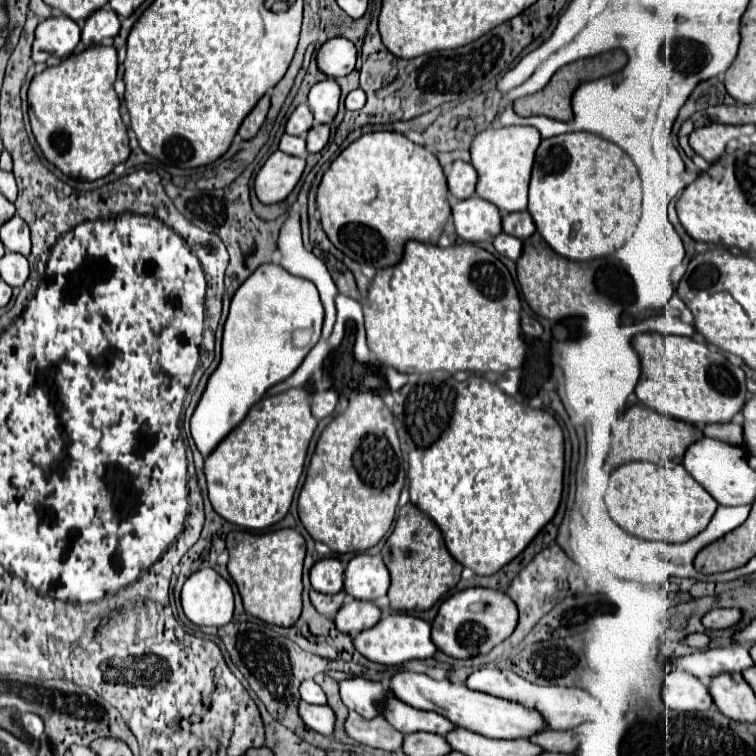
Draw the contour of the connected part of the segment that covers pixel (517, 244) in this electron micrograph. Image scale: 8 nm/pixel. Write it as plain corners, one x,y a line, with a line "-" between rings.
501,232
501,234
495,238
493,246
495,246
495,250
497,250
499,254
503,254
503,256
507,256
507,258
511,258
511,260
517,260
517,258
521,256
521,250
523,250
523,240

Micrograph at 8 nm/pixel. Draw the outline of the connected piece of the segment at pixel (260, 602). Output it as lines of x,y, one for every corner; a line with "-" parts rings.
291,528
275,532
229,532
229,574
235,580
243,598
245,612
277,626
293,626
301,614
301,592
303,592
303,560
305,560
305,538

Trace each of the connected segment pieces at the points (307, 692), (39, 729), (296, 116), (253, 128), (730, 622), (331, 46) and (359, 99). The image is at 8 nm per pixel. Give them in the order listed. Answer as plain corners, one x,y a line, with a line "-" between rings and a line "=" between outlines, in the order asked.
305,680
301,684
301,698
307,704
327,704
327,696
321,690
321,686
317,686
313,680
=
25,712
23,718
21,718
21,722
23,722
23,728
25,728
33,738
39,738
39,736
43,734
43,720
41,720
35,712
=
299,104
295,108
295,112
291,114
291,118
289,118
289,122
285,126
285,132
305,138
307,132
311,130
311,126
313,126
313,112
311,112
311,108
307,104
=
265,94
265,96
259,100
259,104
251,110
251,114
243,120
243,124
241,124
241,128
239,128
239,136
241,136
243,140
251,140
251,138
259,132
259,128
263,126
265,118
267,118
269,106
271,106
269,94
=
715,608
703,616
703,626
709,630
723,630
731,628
741,620
743,612
739,608
=
331,38
319,48
317,64
319,70
325,72
327,76
339,78
347,76
355,68
355,58
357,50
353,42
349,42
347,38
=
361,88
353,90
353,92
345,98
345,106
347,106
347,110
359,110
359,108
363,108
365,102
367,102
367,96
365,96
365,92
363,92

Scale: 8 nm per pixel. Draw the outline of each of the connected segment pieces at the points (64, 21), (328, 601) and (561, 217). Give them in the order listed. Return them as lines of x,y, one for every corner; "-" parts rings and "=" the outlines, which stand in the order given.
67,16
47,18
35,30
33,42
33,62
45,62
49,56
65,58
69,56
81,37
80,27
=
315,590
311,592
311,602
313,602
315,610
323,616
337,614
337,610
343,604
343,598
345,598
345,592
339,592
339,594
321,594
321,592
315,592
=
589,132
561,134
541,142
531,186
529,186
529,212
537,224
537,232
561,256
585,262
607,256
619,250
635,232
641,218
641,180
633,160
613,142
607,142

